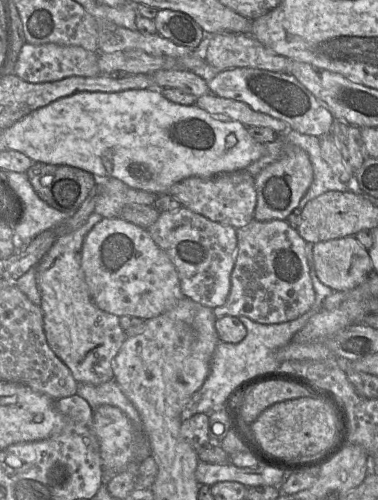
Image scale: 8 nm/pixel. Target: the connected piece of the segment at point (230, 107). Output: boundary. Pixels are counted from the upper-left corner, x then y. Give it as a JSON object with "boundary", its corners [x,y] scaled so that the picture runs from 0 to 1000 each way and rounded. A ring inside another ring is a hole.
{"boundary":[[[545,188],[519,198],[519,208],[582,242],[630,242],[656,254],[706,254],[738,268],[754,268],[765,250],[706,228],[672,222],[659,210],[566,188]]]}

